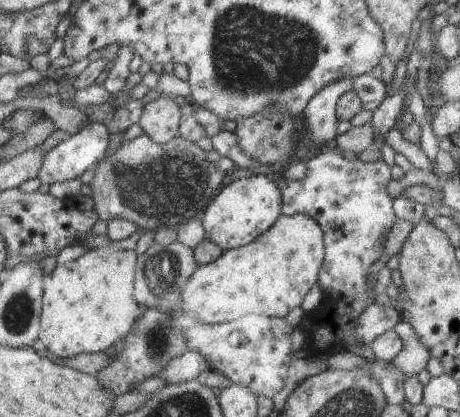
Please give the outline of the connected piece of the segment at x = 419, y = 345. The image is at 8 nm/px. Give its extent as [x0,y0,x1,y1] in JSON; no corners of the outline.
[392,320,430,381]

